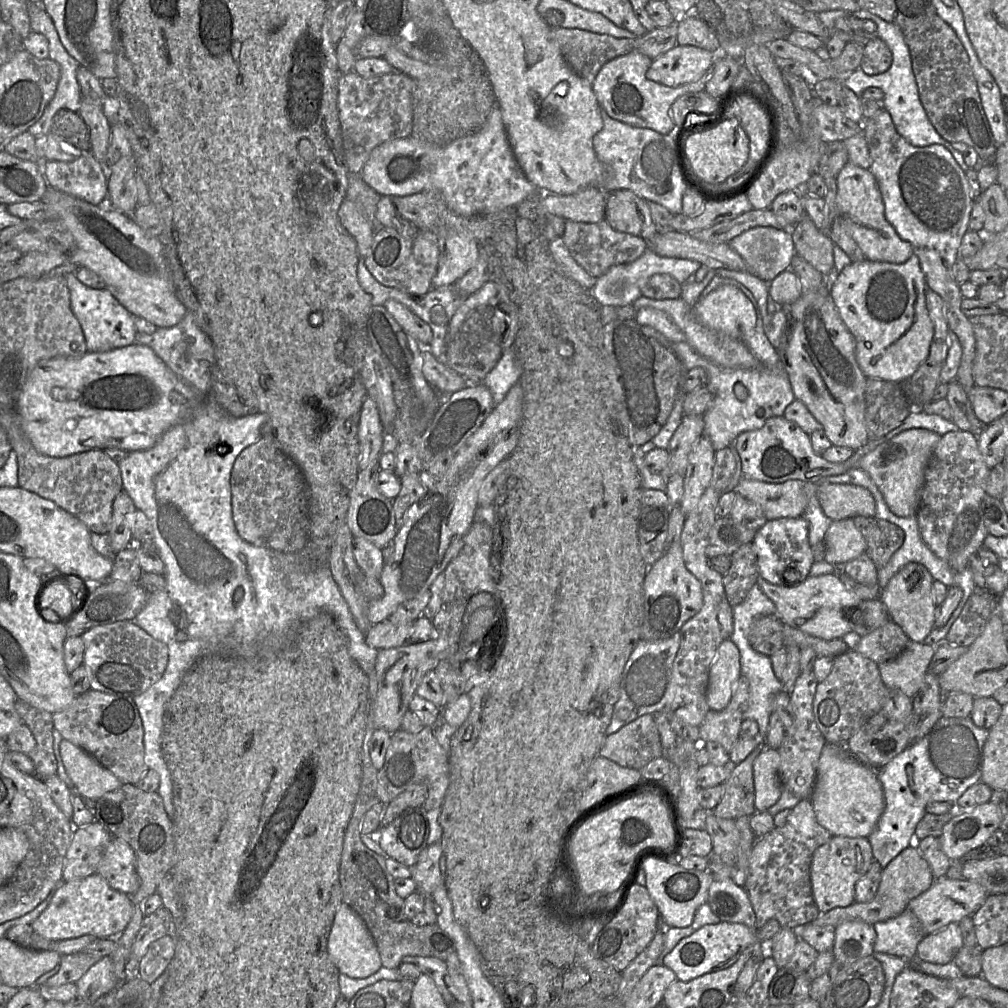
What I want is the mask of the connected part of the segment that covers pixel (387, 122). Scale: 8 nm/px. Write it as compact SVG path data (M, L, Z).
M355 71L341 74L338 84L338 110L344 157L349 172L361 174L375 147L412 134L415 83L412 77L399 71L374 77L362 77Z

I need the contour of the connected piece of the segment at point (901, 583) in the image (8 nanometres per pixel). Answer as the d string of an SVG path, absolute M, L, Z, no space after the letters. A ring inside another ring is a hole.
M909 562L901 567L880 593L890 619L898 624L911 641L924 643L935 627L936 609L931 596L934 579L928 569L917 562Z

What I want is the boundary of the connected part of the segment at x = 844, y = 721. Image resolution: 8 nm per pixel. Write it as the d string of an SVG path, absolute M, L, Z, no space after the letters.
M848 650L833 659L833 667L822 682L818 682L813 700L814 720L827 743L846 743L865 725L869 718L882 710L888 688L884 685L878 664L855 650Z

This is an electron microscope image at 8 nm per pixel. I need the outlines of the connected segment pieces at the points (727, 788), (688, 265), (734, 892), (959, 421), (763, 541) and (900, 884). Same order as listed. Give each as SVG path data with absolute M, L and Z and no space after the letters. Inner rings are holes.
M761 741L744 761L738 765L730 766L730 775L724 783L722 798L709 813L732 820L737 820L743 816L752 816L756 813L753 763L765 748L766 743Z
M649 247L635 261L609 268L605 274L597 278L595 285L591 288L591 293L601 305L626 306L633 304L642 296L641 290L651 276L669 274L682 285L701 266L702 264L695 260L660 256Z
M714 879L707 903L722 922L740 923L756 928L756 915L746 890L733 879Z
M956 380L948 384L946 400L952 410L952 421L959 430L978 436L985 426L976 417L966 391Z
M802 516L767 520L752 540L759 578L779 586L794 586L805 581L815 562L809 542L809 525Z
M911 845L883 868L877 893L871 901L854 902L846 907L836 907L827 912L820 912L818 917L807 925L836 928L848 921L862 921L873 925L877 922L889 920L900 915L911 900L928 890L934 882L935 878L929 863L923 858L916 845Z

